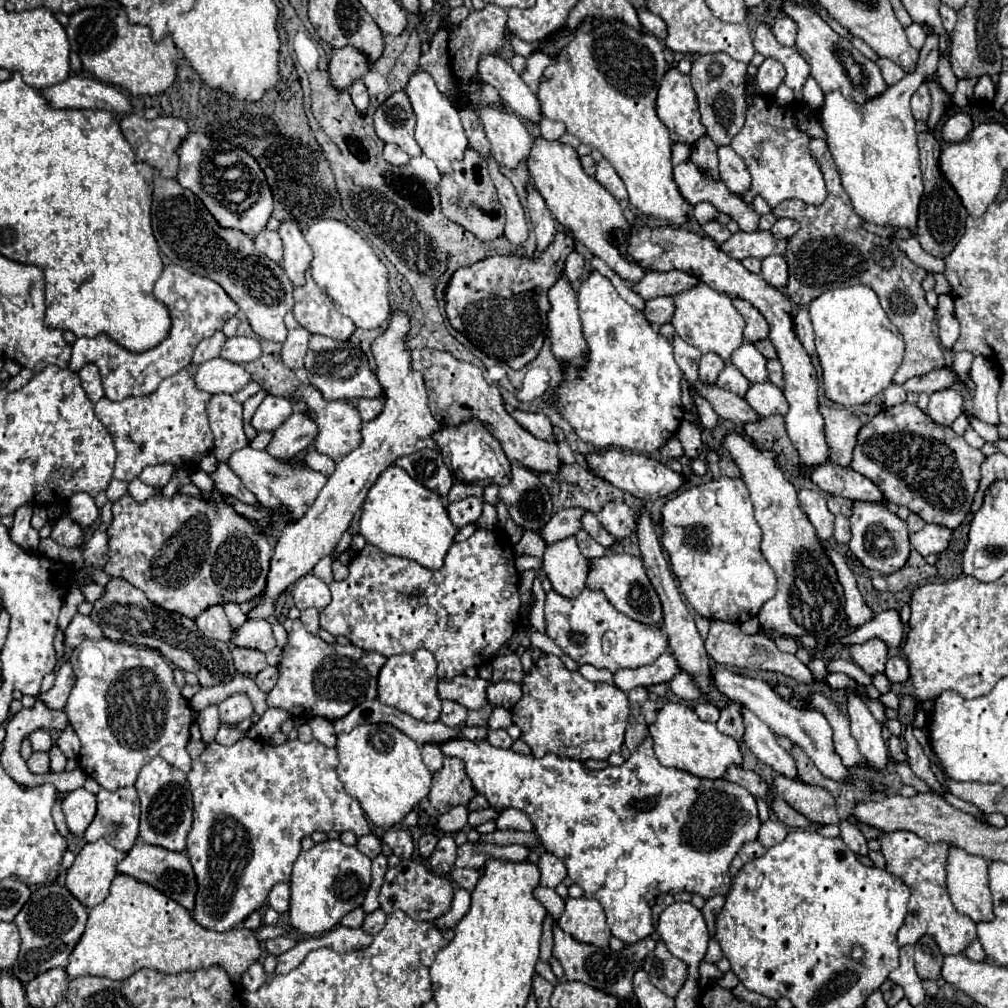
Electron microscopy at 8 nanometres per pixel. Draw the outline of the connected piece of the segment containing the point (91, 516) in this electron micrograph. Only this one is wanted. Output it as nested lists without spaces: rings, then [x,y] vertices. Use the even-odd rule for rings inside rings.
[[[75,494],[69,502],[69,512],[71,516],[85,528],[93,526],[93,522],[99,518],[99,508],[95,506],[93,498],[89,494]]]

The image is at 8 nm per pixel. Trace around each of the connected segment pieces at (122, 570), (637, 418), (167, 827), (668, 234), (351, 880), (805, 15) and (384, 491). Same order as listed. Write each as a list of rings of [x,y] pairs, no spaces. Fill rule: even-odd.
[[[125,494],[113,504],[113,522],[107,534],[111,538],[111,552],[103,570],[113,578],[131,582],[143,590],[153,604],[169,612],[181,612],[189,618],[197,618],[197,614],[201,614],[205,606],[213,606],[213,602],[243,604],[265,590],[273,550],[267,538],[257,532],[257,526],[239,516],[227,502],[199,500],[183,494],[177,498],[153,496],[147,502],[137,504],[129,494]]]
[[[591,272],[579,286],[579,316],[587,342],[587,364],[565,366],[563,382],[551,400],[577,436],[595,448],[629,448],[651,454],[677,434],[683,422],[681,378],[671,342],[659,334],[641,310],[629,306],[609,278]]]
[[[153,758],[139,772],[135,788],[141,798],[141,824],[139,836],[153,846],[161,846],[165,850],[183,852],[187,846],[187,834],[193,824],[193,798],[189,790],[187,774],[169,766],[163,758]]]
[[[635,228],[629,232],[629,240],[619,246],[621,252],[633,260],[645,266],[647,270],[657,270],[657,272],[647,272],[645,278],[631,288],[643,296],[645,300],[657,298],[657,296],[677,296],[701,282],[711,286],[717,292],[723,292],[731,298],[743,298],[751,302],[769,322],[769,338],[773,346],[777,348],[779,362],[783,364],[783,374],[785,374],[785,398],[789,402],[789,412],[785,416],[787,424],[787,434],[793,442],[793,446],[799,452],[801,464],[803,466],[821,466],[829,462],[829,444],[825,440],[825,422],[821,412],[817,410],[817,374],[811,364],[809,354],[805,354],[801,342],[797,340],[797,334],[793,330],[793,306],[787,296],[783,296],[777,288],[769,286],[759,274],[749,272],[743,268],[743,264],[735,258],[729,258],[723,250],[717,248],[717,244],[707,238],[693,234],[683,228]],[[669,270],[669,272],[665,272]],[[683,270],[683,272],[681,272]],[[691,272],[691,274],[687,274]]]
[[[325,840],[311,850],[301,852],[291,874],[291,906],[289,924],[307,934],[321,936],[335,926],[351,910],[363,904],[365,892],[371,882],[371,860],[355,846],[345,846],[339,840]]]
[[[787,2],[783,10],[787,16],[791,16],[797,22],[799,32],[797,32],[795,48],[811,66],[811,76],[817,80],[817,84],[825,94],[839,90],[845,98],[857,104],[865,104],[887,90],[887,84],[881,76],[879,66],[873,60],[865,58],[849,40],[833,32],[831,26],[825,20],[821,20],[821,16],[815,14],[809,6],[803,6],[799,2]]]
[[[393,464],[379,474],[361,506],[359,534],[391,556],[403,556],[425,568],[437,570],[453,544],[457,528],[449,522],[441,496],[417,484],[403,468]]]

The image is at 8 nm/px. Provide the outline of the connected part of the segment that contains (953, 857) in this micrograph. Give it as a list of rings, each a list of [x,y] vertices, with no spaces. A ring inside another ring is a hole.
[[[949,846],[947,856],[947,890],[959,914],[975,922],[993,918],[989,892],[989,862],[981,856],[971,856],[957,846]]]

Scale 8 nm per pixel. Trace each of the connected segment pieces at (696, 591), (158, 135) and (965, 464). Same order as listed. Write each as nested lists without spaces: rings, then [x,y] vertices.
[[[719,478],[707,484],[679,492],[675,498],[667,500],[661,508],[661,546],[665,536],[665,550],[673,574],[679,580],[679,588],[693,610],[709,620],[723,620],[741,624],[753,618],[759,608],[775,594],[775,572],[765,562],[759,544],[761,528],[753,516],[753,504],[749,500],[749,490],[741,478]]]
[[[127,114],[119,120],[121,132],[127,138],[127,142],[131,144],[133,152],[135,152],[135,160],[137,162],[147,162],[149,166],[157,168],[165,178],[173,178],[177,174],[177,146],[187,138],[189,128],[185,126],[185,122],[181,122],[181,118],[173,118],[173,116],[157,116],[153,120],[145,120],[137,114]]]
[[[905,402],[879,412],[869,424],[861,428],[851,468],[875,482],[891,506],[903,504],[925,522],[941,522],[943,526],[955,530],[969,512],[979,482],[979,466],[983,460],[985,454],[977,448],[971,448],[963,436],[957,436],[949,426],[935,424],[923,410]]]

